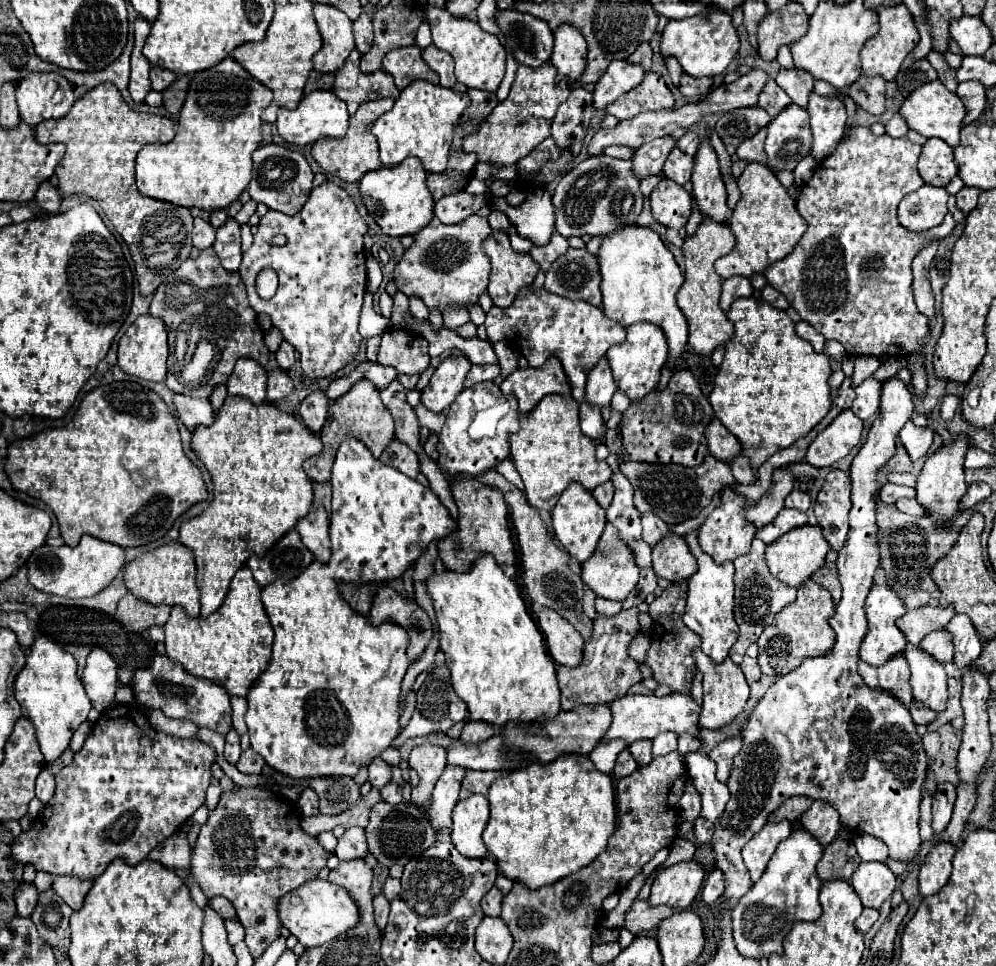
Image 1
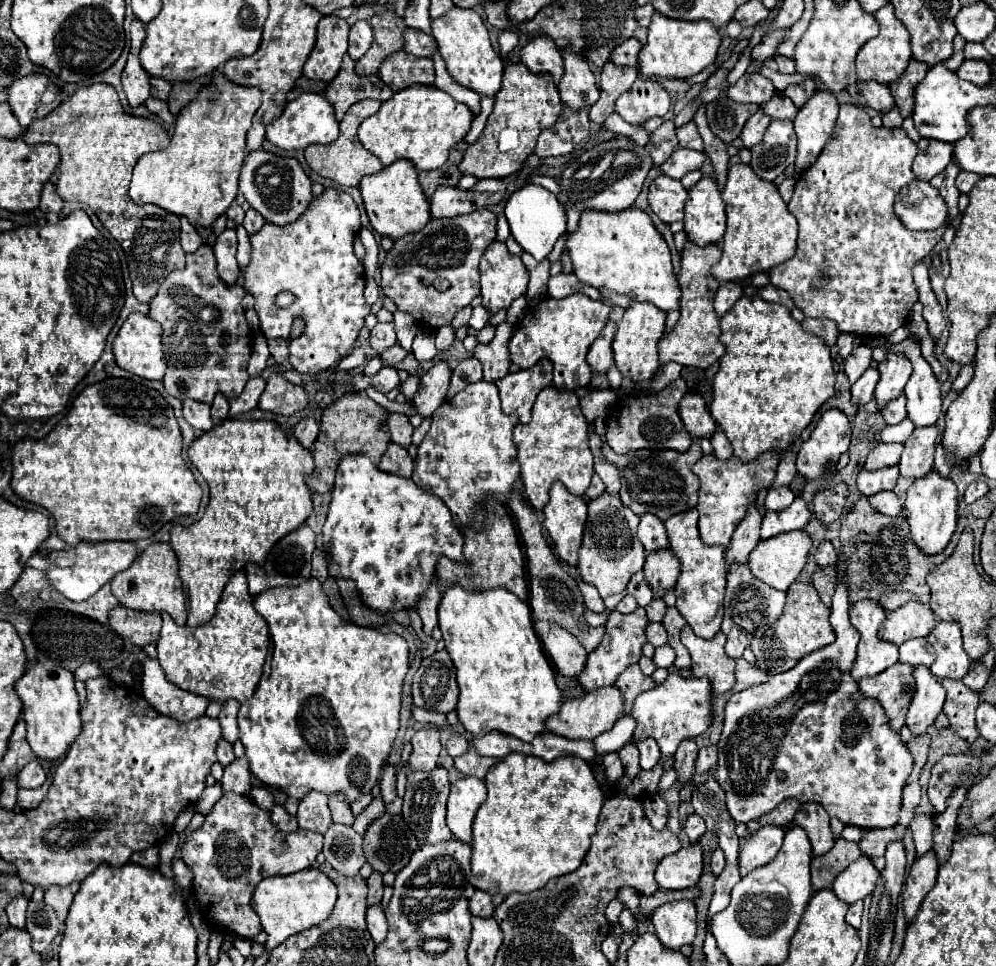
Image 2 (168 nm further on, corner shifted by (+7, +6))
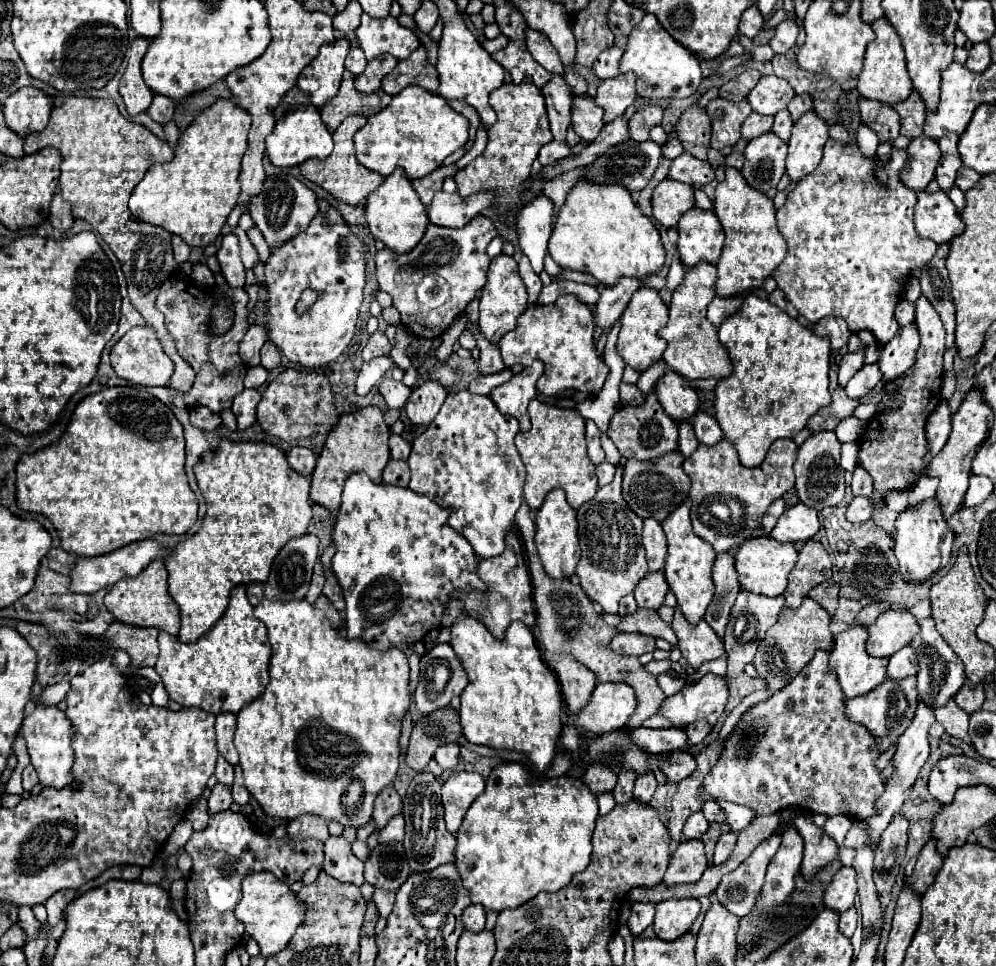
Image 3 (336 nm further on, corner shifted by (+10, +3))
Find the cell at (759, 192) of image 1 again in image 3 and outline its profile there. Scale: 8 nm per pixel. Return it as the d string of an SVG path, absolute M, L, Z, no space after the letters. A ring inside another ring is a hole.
M726 168L726 180L716 188L714 212L726 232L726 246L722 248L716 280L716 294L728 298L728 294L738 294L744 290L760 288L762 282L776 270L776 266L786 258L788 248L784 236L776 224L774 202L764 194L748 186L740 170Z

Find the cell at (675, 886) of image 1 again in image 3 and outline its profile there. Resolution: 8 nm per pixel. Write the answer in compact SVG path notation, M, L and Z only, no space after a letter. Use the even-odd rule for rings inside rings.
M686 840L680 842L672 854L668 870L664 874L664 884L690 884L702 878L704 870L708 868L704 856L704 844L700 840Z

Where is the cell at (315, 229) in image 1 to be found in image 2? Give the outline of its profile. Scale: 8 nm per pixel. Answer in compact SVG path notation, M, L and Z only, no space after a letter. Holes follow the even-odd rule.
M325 189L321 197L311 201L297 223L285 227L265 223L257 235L251 235L251 263L243 269L245 289L255 297L263 335L267 339L285 339L289 363L303 375L315 375L341 361L371 311L371 305L363 297L363 263L353 253L353 239L359 229L359 209L351 195ZM283 291L291 291L295 301L289 307L277 309L275 297ZM297 315L305 319L305 331L293 339L291 321Z

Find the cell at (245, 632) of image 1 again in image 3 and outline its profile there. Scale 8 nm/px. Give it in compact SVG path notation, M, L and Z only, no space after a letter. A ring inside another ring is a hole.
M234 586L230 592L230 604L224 612L224 616L212 626L204 636L200 636L196 642L184 644L176 636L160 632L160 656L154 666L154 670L160 674L164 688L168 690L170 698L184 708L198 706L210 714L220 712L232 712L236 714L248 700L252 702L258 698L268 684L268 662L270 662L270 642L266 638L266 626L252 614L252 604L246 598L246 586Z

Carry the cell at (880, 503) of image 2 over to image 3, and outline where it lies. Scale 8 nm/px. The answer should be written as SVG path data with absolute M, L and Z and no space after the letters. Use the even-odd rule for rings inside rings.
M856 496L854 500L852 500L852 504L848 506L848 518L850 518L850 522L866 522L866 520L870 520L872 518L872 514L874 514L874 508L872 508L872 504L870 504L872 500L868 500L866 496Z

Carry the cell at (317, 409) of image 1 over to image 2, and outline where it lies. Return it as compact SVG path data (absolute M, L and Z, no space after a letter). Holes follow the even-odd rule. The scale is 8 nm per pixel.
M305 417L299 421L299 425L293 429L293 435L295 439L299 439L299 443L305 447L305 449L313 449L313 443L319 435L319 425L315 423L315 419L311 417Z

